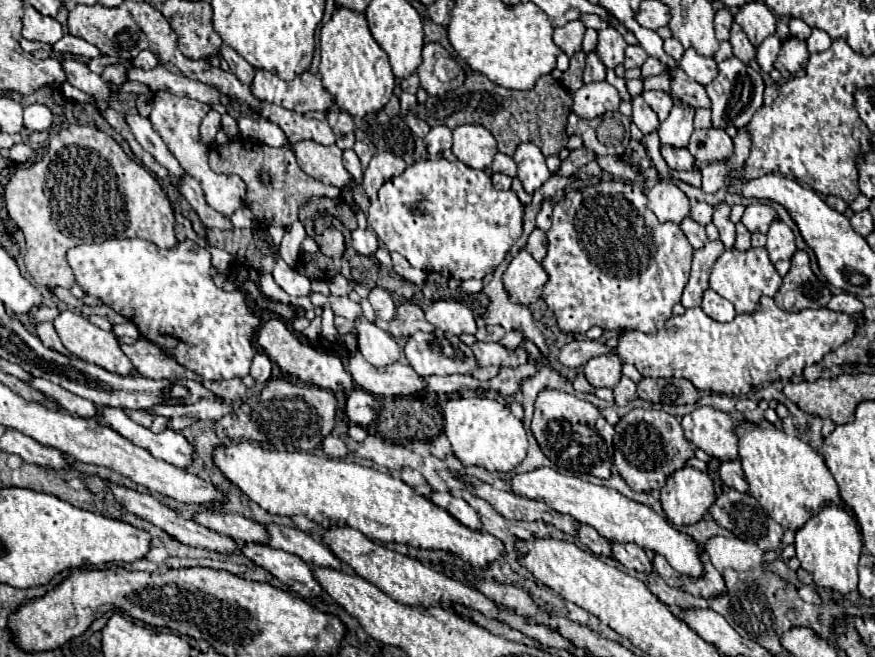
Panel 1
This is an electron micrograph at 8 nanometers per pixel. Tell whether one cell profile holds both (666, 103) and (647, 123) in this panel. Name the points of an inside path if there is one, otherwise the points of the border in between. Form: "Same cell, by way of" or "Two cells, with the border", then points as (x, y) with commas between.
Two cells, with the border (641, 94), (645, 103), (657, 113), (660, 122)

